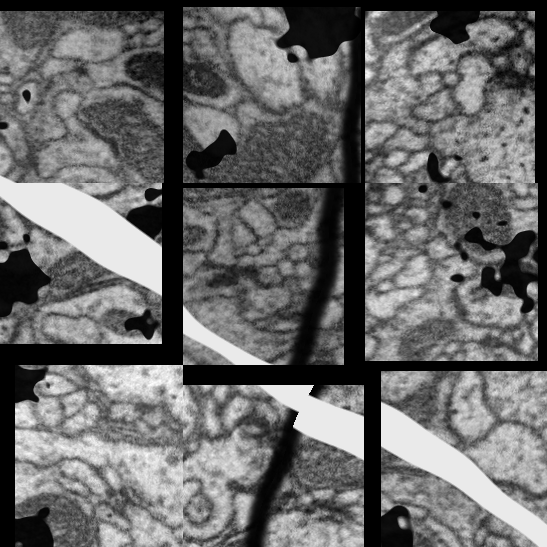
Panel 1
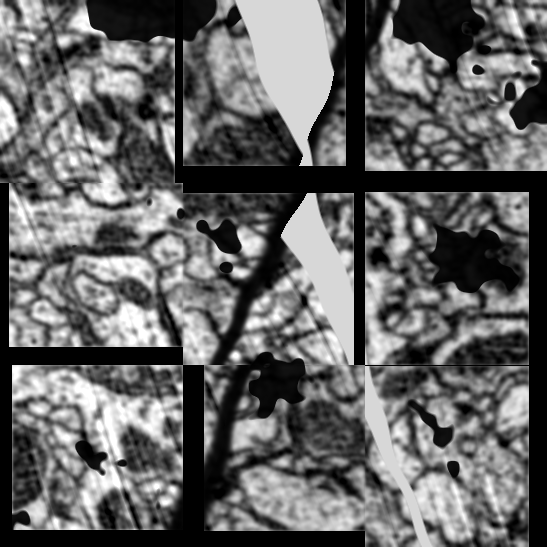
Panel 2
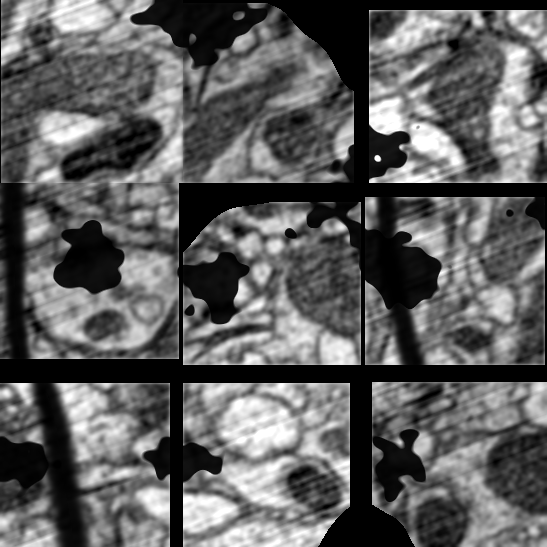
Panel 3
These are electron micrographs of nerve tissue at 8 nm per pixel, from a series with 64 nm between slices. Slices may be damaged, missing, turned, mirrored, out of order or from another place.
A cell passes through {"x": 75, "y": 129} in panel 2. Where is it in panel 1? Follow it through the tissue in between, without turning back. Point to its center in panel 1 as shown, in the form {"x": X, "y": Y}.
{"x": 81, "y": 148}

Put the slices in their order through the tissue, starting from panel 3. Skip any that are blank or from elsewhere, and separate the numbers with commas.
3, 1, 2

